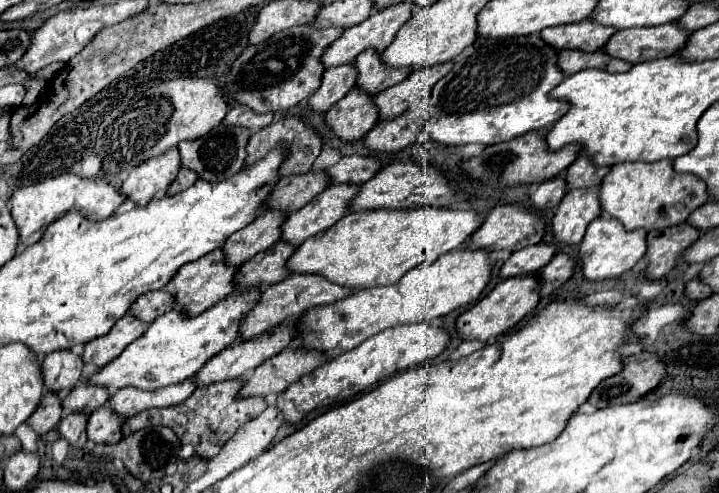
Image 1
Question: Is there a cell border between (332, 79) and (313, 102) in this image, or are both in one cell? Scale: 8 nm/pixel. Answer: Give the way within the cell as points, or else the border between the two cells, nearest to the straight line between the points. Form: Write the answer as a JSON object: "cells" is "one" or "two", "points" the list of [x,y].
{"cells":"one","points":[[325,94]]}

